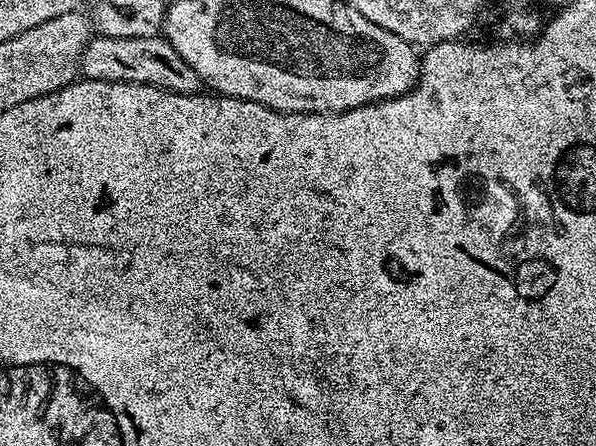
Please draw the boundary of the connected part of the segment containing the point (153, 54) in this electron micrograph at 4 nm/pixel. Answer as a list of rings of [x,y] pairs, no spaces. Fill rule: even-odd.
[[[96,34],[79,62],[82,78],[93,81],[113,81],[114,83],[140,83],[153,85],[166,91],[176,91],[194,95],[200,90],[201,81],[193,68],[185,62],[185,57],[169,45],[166,37],[105,37]]]

